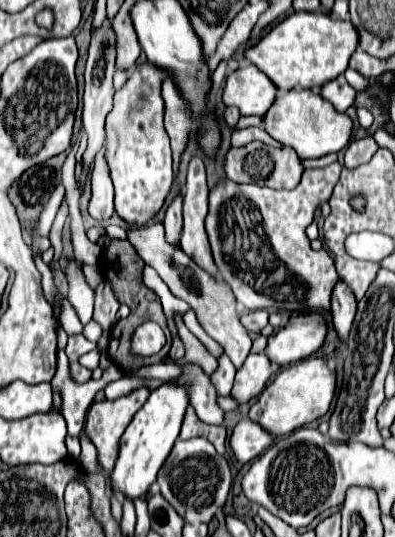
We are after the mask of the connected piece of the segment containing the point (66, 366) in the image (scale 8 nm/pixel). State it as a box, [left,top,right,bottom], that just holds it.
[52,350,122,437]

